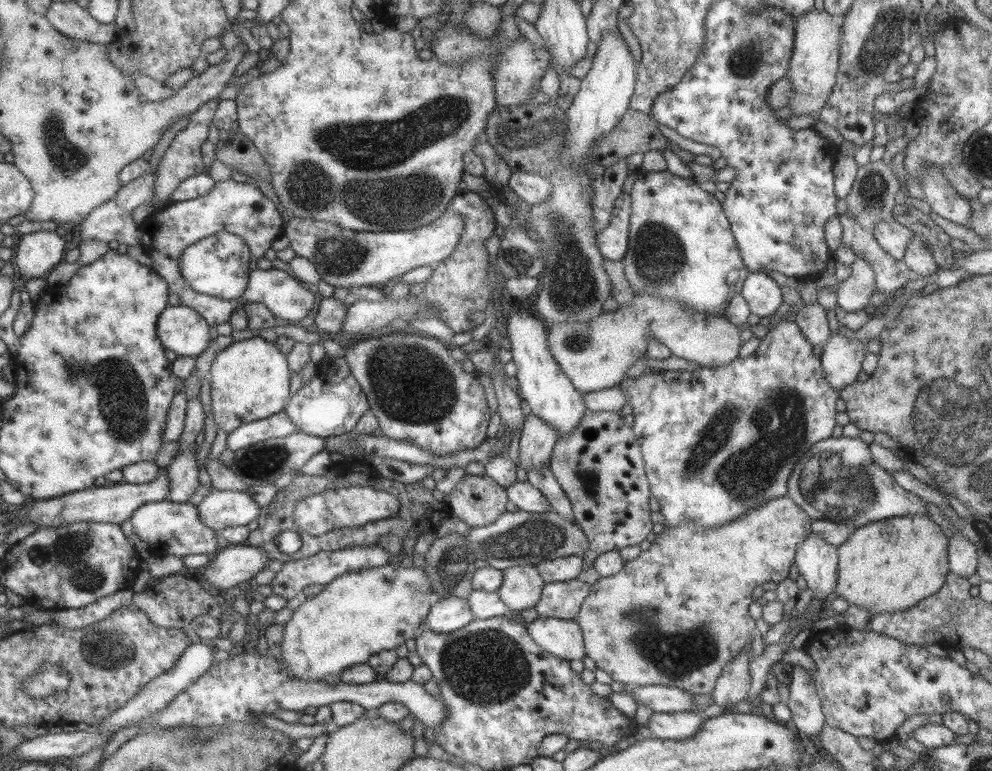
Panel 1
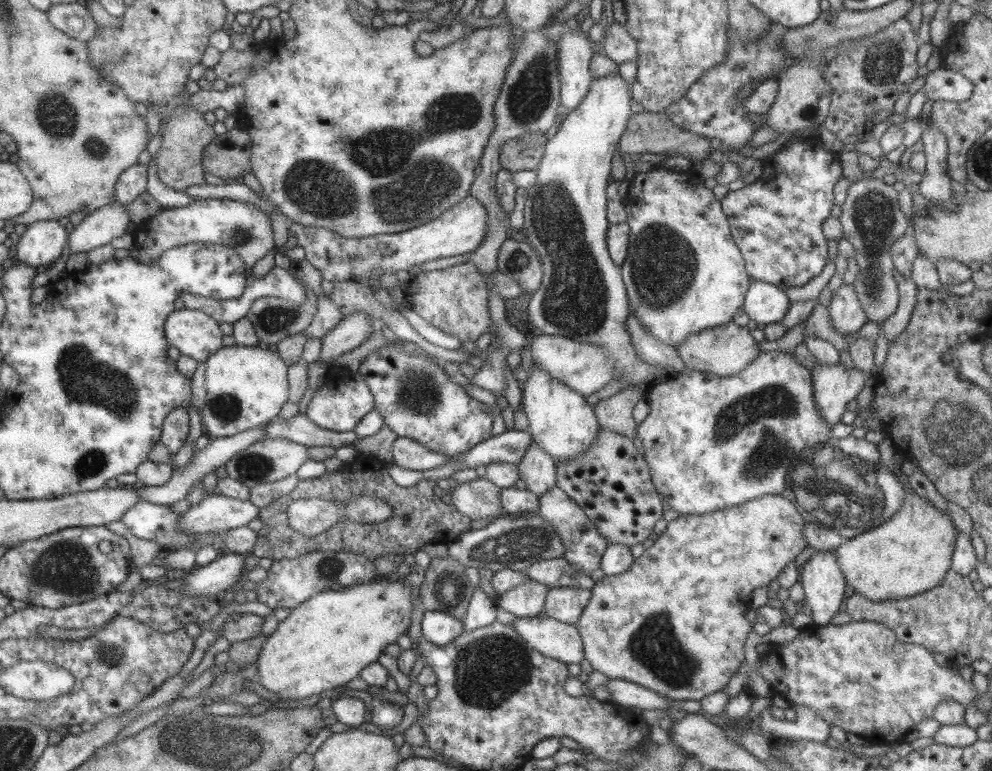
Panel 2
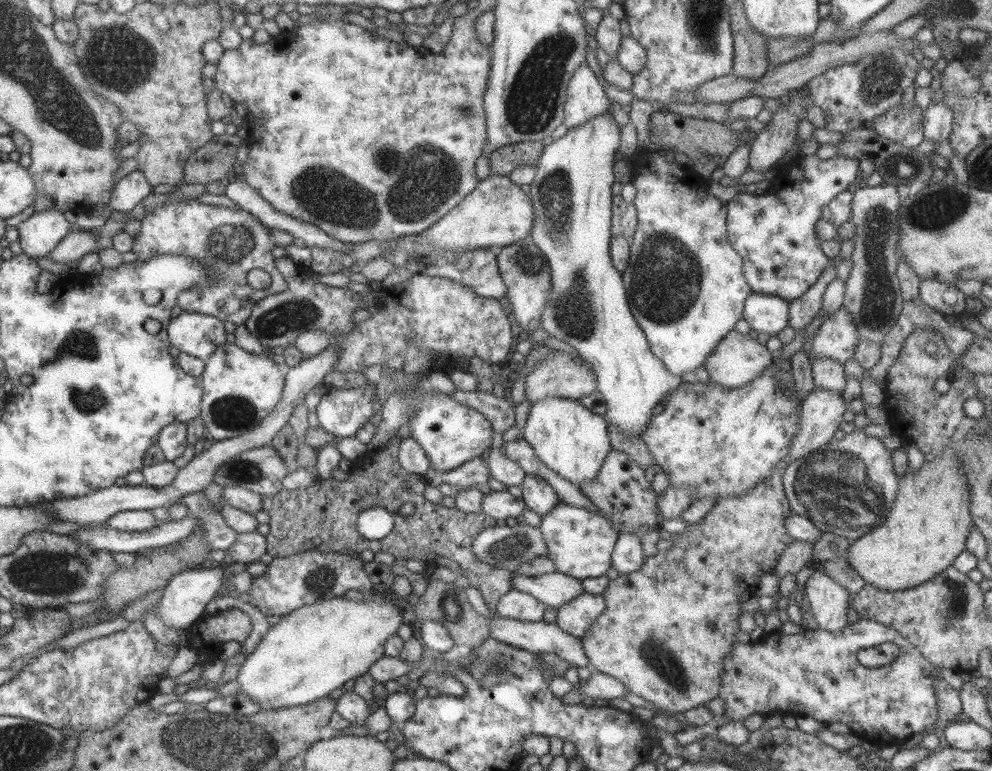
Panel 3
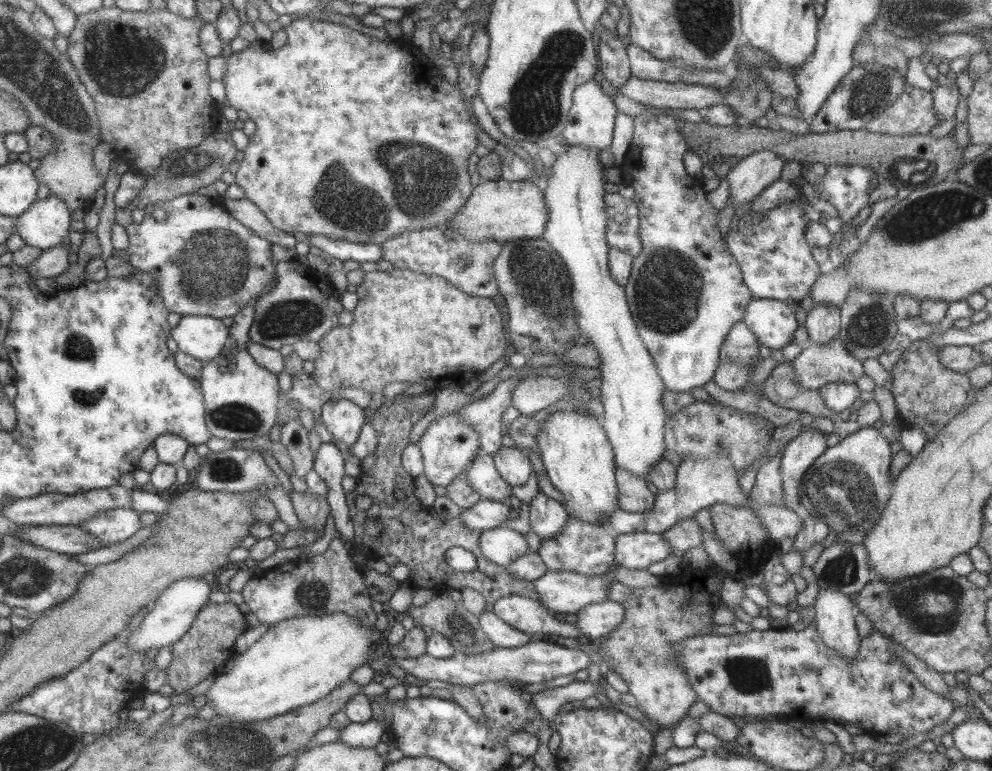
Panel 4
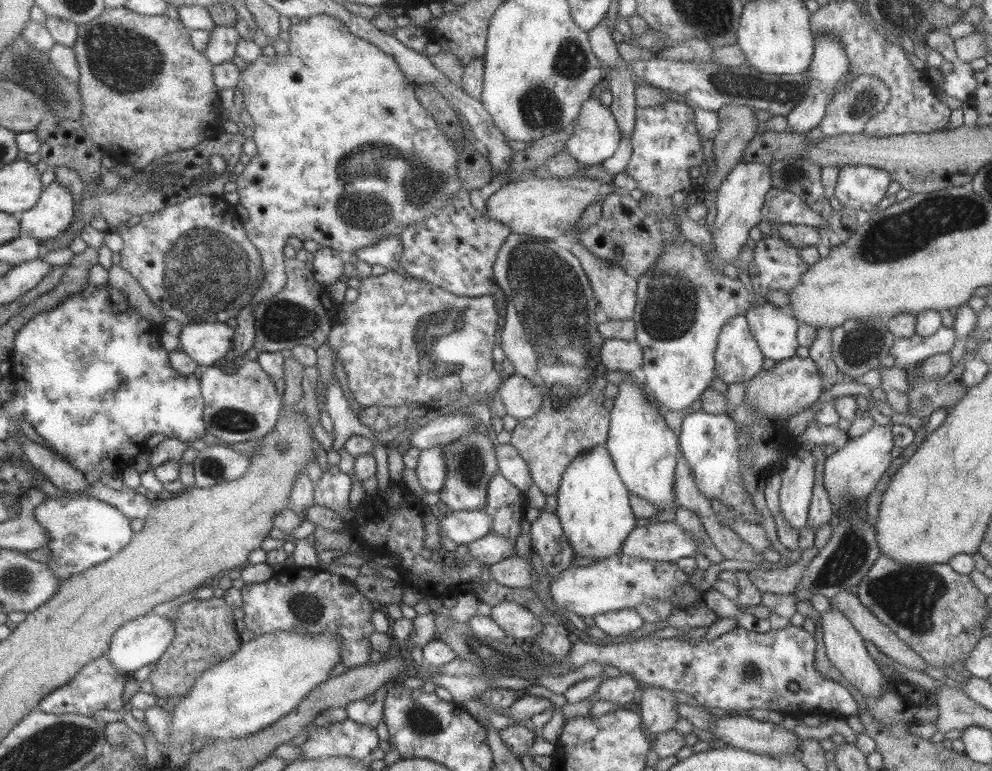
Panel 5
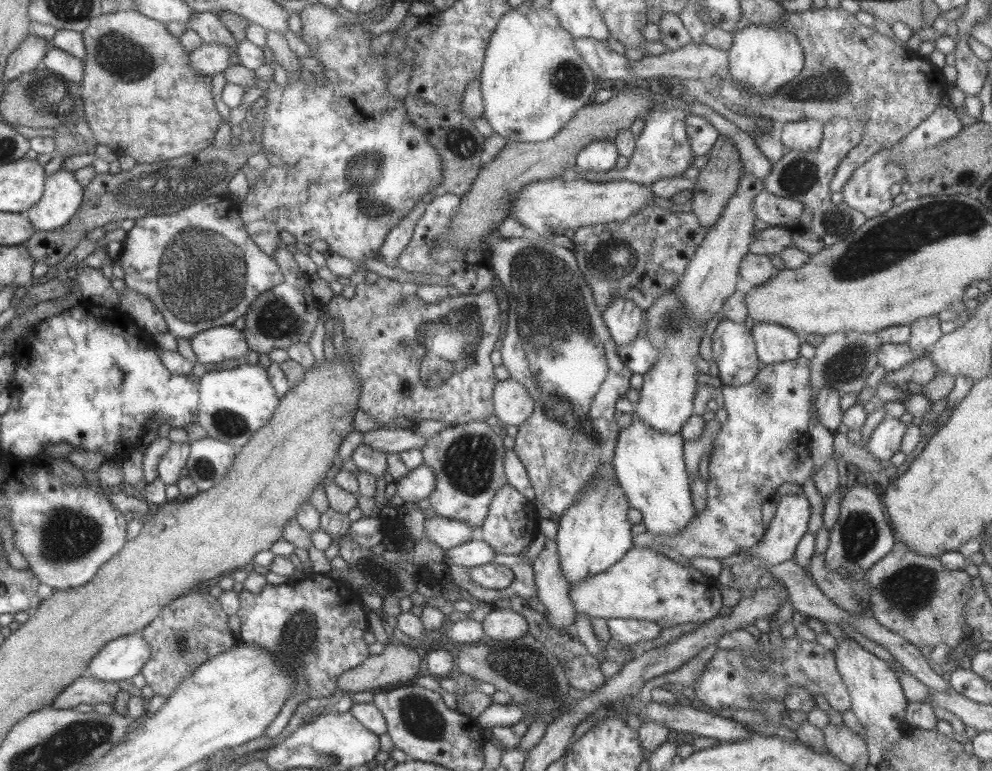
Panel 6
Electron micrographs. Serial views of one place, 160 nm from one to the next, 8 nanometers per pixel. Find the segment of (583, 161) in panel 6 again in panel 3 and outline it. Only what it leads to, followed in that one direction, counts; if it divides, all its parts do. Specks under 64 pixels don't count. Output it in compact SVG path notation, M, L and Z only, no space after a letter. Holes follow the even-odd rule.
M586 64L577 66L577 70L569 77L565 93L564 124L569 130L575 126L579 128L579 124L611 110L612 102L603 92L597 76Z

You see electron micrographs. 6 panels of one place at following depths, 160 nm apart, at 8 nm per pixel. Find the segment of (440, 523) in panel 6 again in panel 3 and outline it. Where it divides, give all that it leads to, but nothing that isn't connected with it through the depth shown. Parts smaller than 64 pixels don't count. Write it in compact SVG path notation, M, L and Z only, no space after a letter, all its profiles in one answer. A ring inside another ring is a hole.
M489 491L484 494L480 512L495 520L505 520L507 517L520 519L525 503L522 498L515 498L508 491Z

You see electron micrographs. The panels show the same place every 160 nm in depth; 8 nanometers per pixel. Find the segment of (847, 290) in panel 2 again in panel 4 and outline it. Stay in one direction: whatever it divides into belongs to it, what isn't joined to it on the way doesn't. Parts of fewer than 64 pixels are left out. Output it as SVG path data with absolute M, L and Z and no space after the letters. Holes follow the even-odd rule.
M839 336L827 344L808 344L790 361L799 384L807 389L818 388L829 381L853 381L864 374L862 362L843 346Z

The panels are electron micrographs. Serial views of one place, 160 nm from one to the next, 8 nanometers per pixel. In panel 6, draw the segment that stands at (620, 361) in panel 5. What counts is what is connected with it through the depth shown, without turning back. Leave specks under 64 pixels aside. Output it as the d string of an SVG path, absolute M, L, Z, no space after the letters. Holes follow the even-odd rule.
M643 332L625 346L615 345L615 354L634 376L641 376L656 361L658 349L649 343L647 333Z

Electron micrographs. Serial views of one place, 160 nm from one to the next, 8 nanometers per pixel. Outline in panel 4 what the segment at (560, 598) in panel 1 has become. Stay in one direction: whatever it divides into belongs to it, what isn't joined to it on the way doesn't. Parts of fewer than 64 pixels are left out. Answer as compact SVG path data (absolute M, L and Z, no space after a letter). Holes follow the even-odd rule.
M609 600L593 602L575 613L576 628L581 634L581 639L605 637L606 634L623 620L621 604Z

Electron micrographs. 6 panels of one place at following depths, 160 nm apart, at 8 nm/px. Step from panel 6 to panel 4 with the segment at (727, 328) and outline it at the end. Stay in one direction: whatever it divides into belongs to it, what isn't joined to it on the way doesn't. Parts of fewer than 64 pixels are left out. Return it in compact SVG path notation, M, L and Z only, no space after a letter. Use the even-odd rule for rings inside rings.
M742 320L737 321L731 325L723 340L719 351L720 358L748 365L750 360L758 354L758 346L759 342L749 327Z

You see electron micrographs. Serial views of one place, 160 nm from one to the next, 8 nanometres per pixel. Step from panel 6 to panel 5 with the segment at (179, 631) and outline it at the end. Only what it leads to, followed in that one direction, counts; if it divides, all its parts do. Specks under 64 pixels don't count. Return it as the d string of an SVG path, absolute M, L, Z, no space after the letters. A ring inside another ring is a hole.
M222 598L190 599L169 614L169 618L174 625L173 640L156 660L148 677L153 694L161 698L185 695L203 671L227 660L241 643L235 631L232 609Z

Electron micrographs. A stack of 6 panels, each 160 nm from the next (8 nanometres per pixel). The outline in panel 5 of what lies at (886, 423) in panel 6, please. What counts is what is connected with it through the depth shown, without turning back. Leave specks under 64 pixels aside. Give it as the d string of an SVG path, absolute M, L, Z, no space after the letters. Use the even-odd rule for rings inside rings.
M874 425L858 437L848 437L845 444L824 459L821 471L822 487L828 494L832 506L833 519L850 514L863 515L865 498L871 494L875 484L892 461L889 453L893 448L892 436L888 425Z

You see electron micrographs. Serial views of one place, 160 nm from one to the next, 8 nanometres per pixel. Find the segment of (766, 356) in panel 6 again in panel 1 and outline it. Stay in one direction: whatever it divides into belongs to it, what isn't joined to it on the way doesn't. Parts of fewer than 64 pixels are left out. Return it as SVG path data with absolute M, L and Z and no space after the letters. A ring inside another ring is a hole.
M750 272L745 277L740 295L746 300L751 314L771 316L781 304L781 289L764 272Z

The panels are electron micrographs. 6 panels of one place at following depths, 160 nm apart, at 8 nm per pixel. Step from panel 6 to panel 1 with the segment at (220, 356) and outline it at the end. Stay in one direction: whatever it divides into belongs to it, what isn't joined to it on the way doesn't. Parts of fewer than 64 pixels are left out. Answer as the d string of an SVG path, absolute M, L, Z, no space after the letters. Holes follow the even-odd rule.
M167 305L156 320L157 339L179 356L196 357L210 345L213 329L192 308Z

